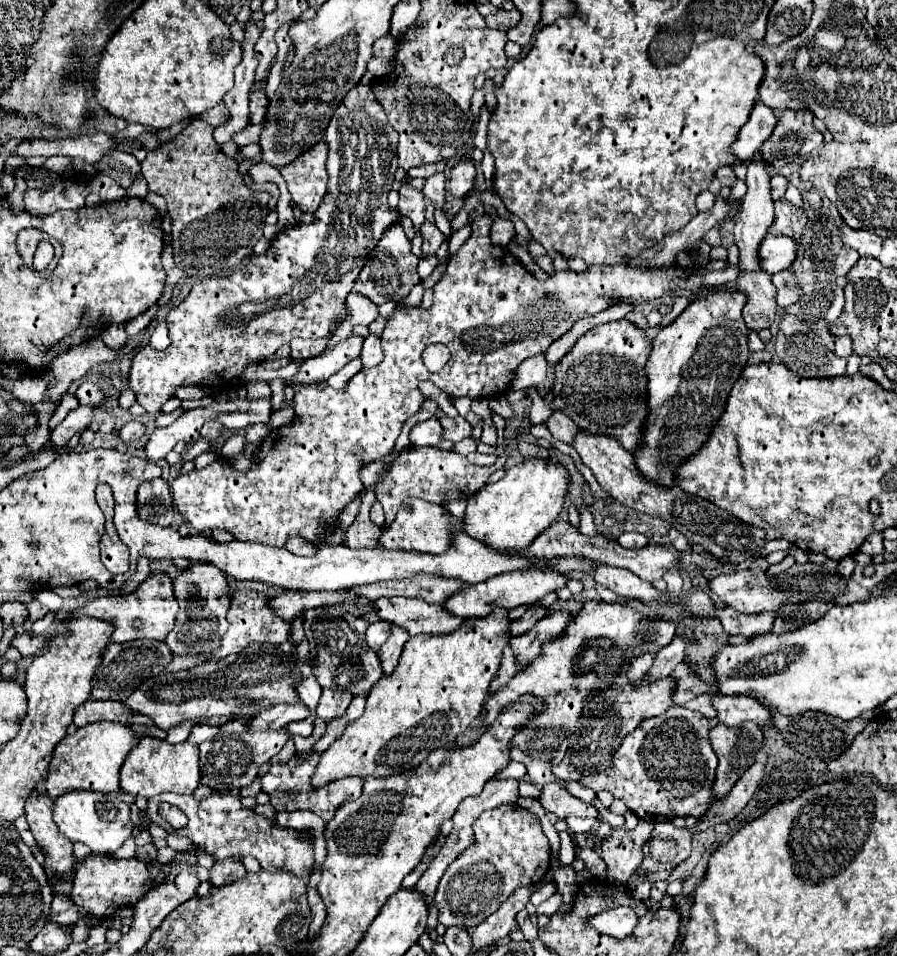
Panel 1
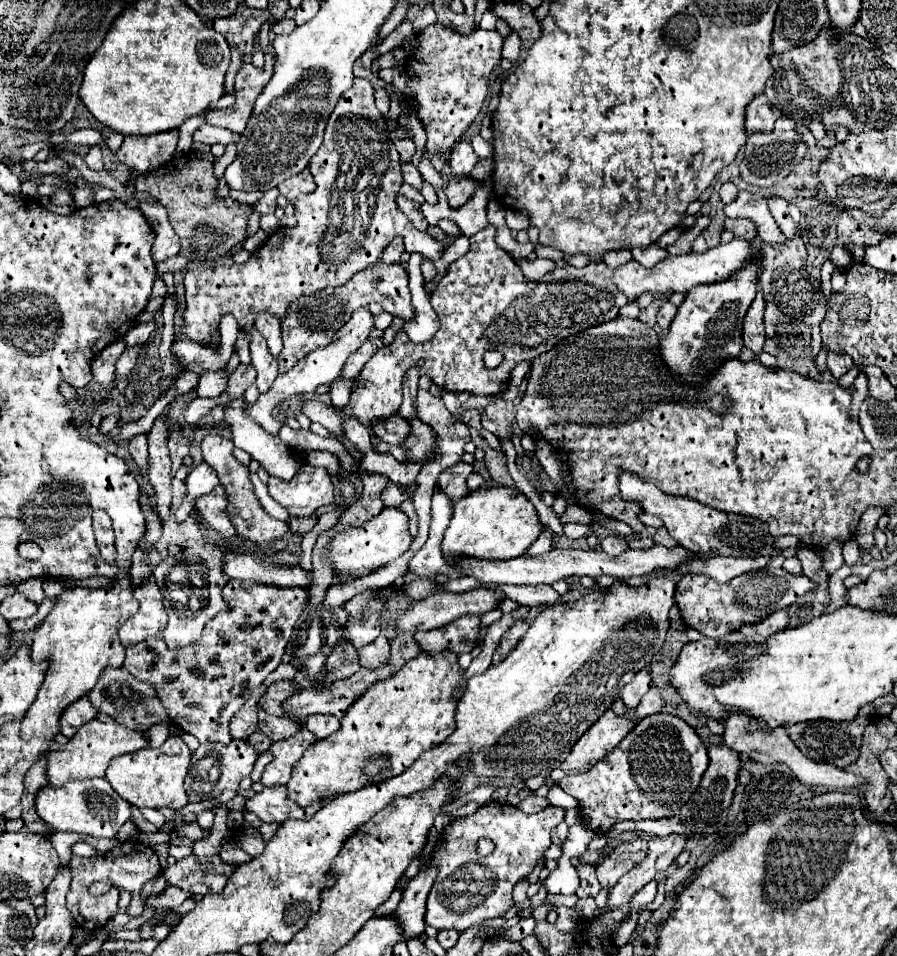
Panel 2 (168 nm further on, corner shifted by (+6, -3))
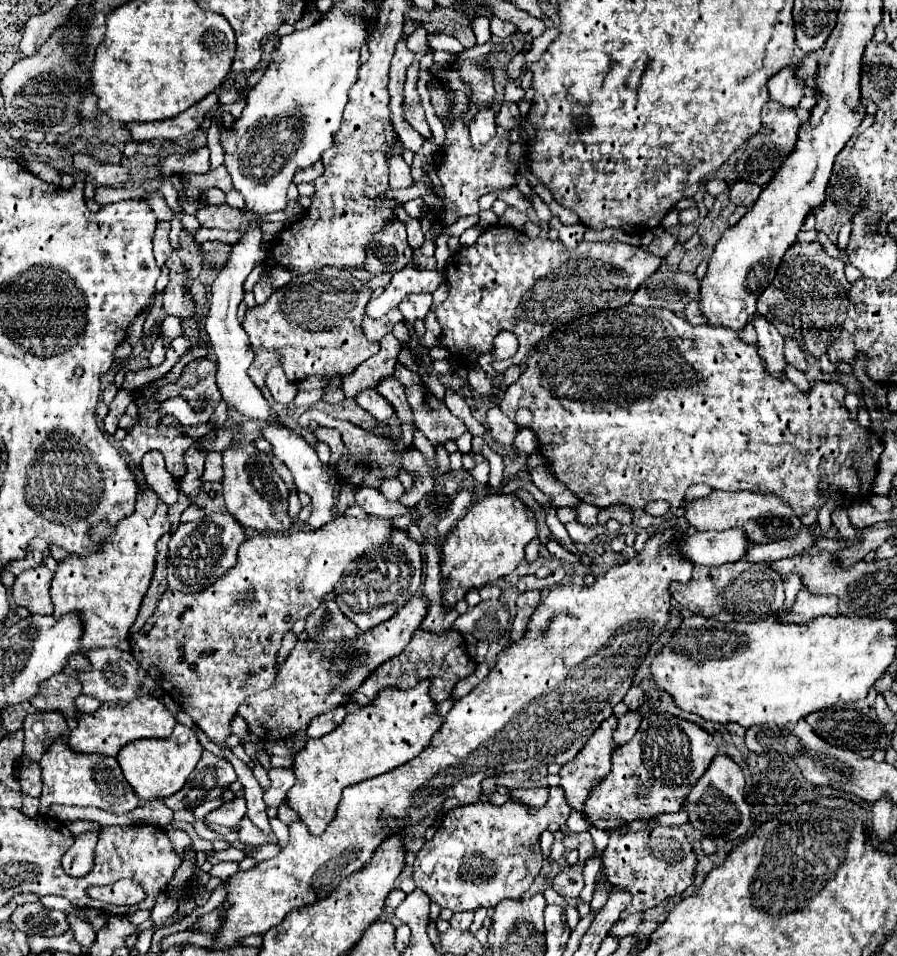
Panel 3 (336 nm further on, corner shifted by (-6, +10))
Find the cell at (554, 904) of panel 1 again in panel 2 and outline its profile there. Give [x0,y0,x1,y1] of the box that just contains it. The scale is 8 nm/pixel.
[546,894,578,908]

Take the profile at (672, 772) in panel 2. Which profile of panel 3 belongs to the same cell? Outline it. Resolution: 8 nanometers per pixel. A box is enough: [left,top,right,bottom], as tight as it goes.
[584,715,716,831]

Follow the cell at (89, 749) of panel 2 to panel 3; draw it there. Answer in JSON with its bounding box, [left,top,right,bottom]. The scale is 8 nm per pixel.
[68,695,176,757]

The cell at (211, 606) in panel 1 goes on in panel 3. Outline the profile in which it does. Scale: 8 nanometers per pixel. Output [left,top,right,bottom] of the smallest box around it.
[168,513,246,591]

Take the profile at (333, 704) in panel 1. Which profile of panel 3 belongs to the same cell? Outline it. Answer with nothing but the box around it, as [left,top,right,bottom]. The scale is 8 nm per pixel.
[306,707,346,739]

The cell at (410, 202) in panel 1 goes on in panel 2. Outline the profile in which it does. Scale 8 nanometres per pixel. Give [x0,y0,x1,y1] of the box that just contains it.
[404,252,440,344]

